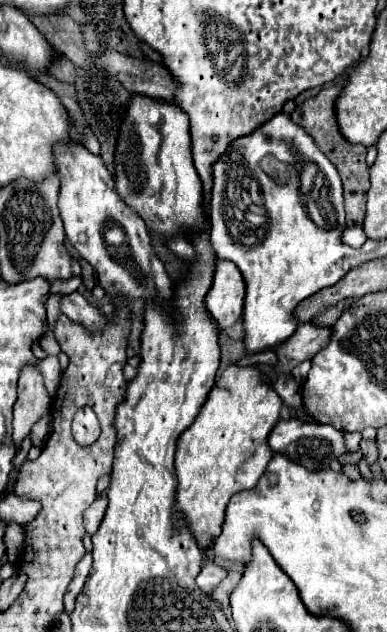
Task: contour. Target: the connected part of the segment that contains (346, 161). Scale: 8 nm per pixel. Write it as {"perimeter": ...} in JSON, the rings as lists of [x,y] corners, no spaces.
{"perimeter":[[[336,83],[332,87],[322,89],[316,97],[306,99],[302,105],[298,105],[290,117],[292,117],[294,123],[308,129],[308,133],[316,139],[316,143],[320,143],[320,149],[328,155],[328,159],[332,159],[332,165],[340,173],[340,179],[342,179],[342,185],[344,185],[346,225],[348,227],[360,227],[362,221],[364,221],[364,211],[366,211],[366,191],[370,187],[368,165],[366,165],[366,147],[364,145],[352,145],[340,133],[334,105],[336,105],[336,99],[342,93],[342,89],[344,89],[344,83]]]}

